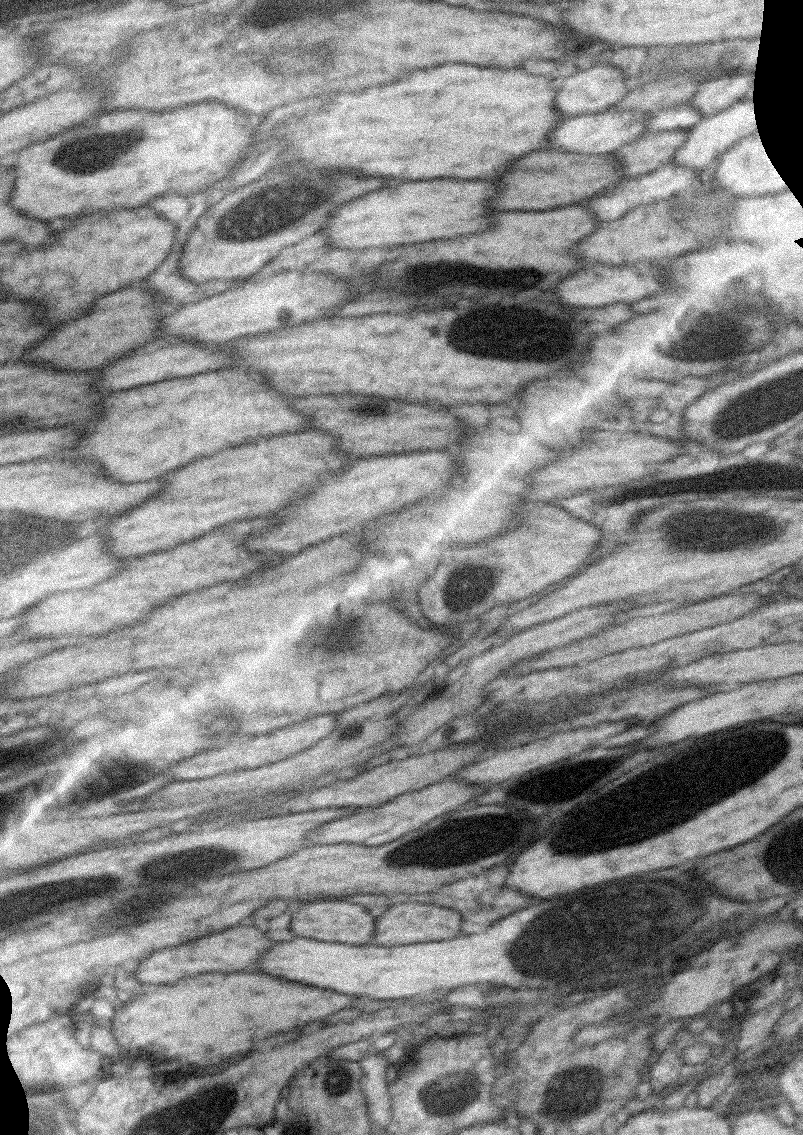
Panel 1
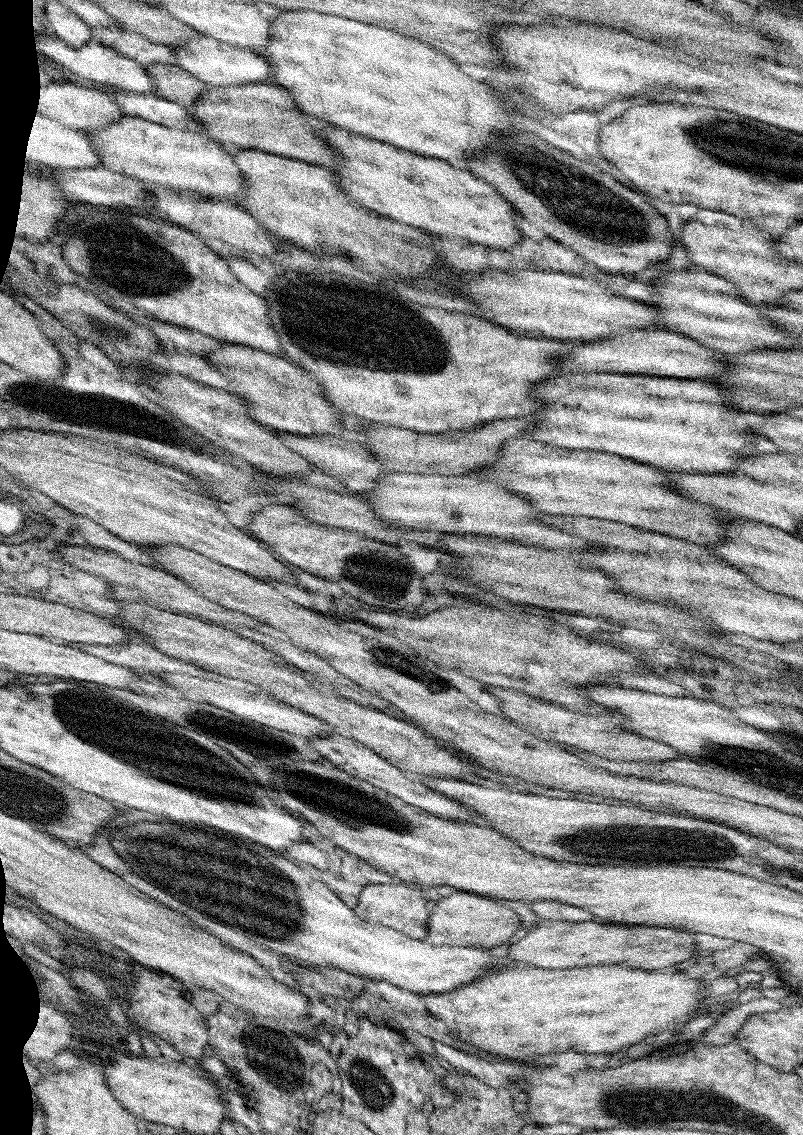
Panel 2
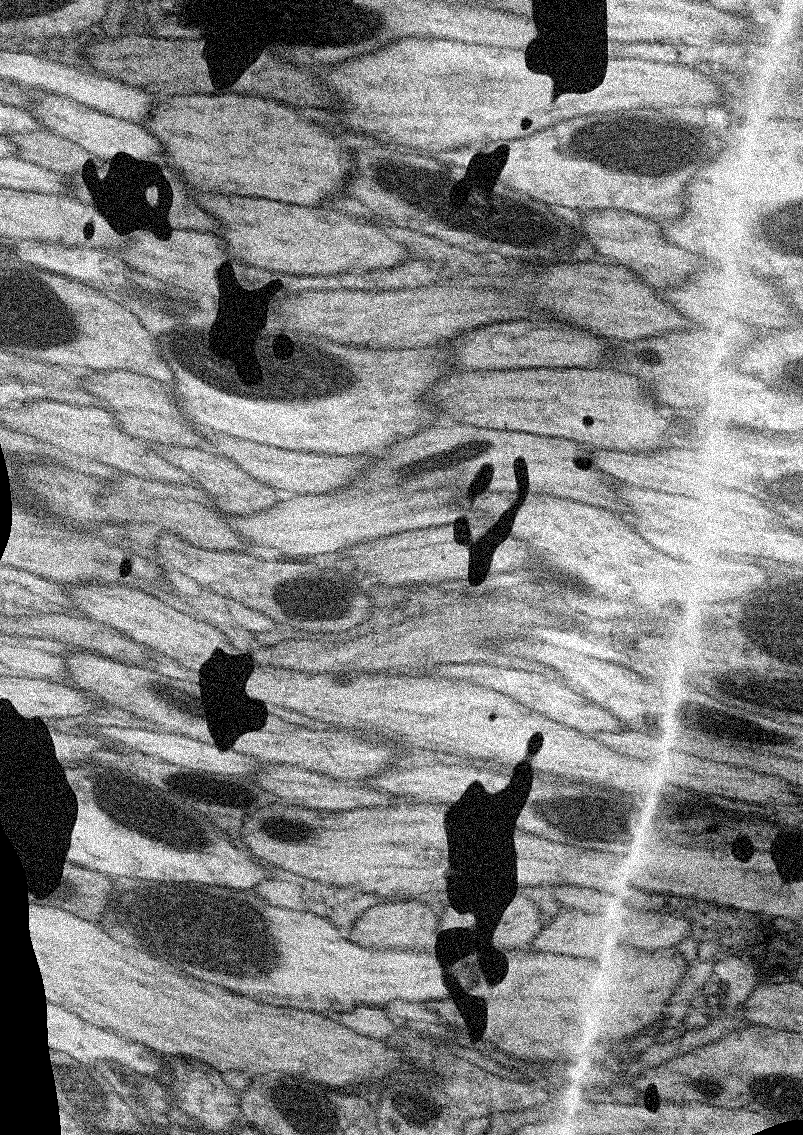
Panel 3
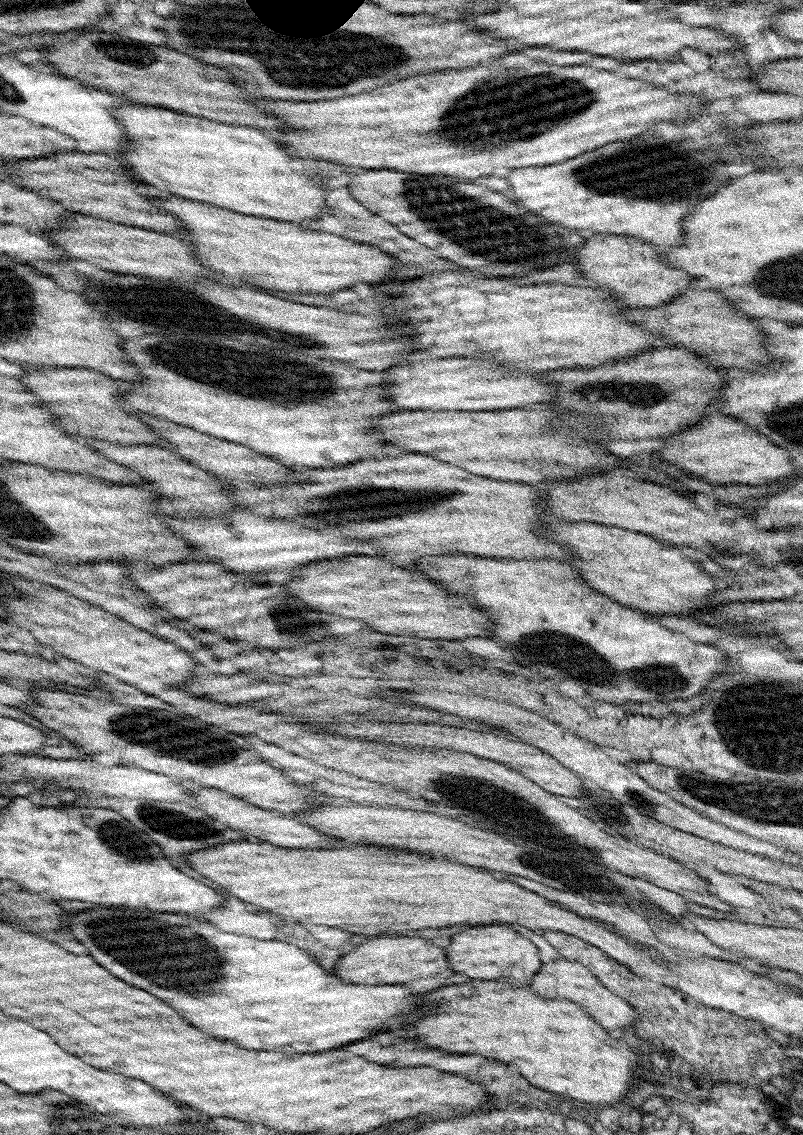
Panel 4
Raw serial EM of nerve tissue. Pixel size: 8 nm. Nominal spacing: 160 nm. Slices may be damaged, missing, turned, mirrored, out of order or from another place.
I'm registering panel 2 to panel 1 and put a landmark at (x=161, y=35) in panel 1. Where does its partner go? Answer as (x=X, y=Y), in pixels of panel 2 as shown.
(x=723, y=43)

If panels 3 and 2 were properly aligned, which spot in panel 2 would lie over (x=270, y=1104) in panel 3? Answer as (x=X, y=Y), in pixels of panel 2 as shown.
(x=244, y=1051)

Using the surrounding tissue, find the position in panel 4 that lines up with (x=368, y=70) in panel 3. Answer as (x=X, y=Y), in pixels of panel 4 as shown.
(x=418, y=103)

